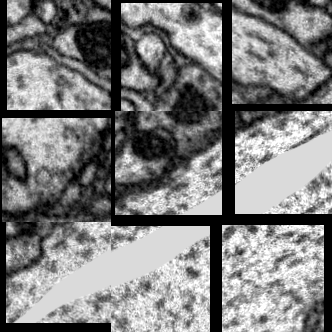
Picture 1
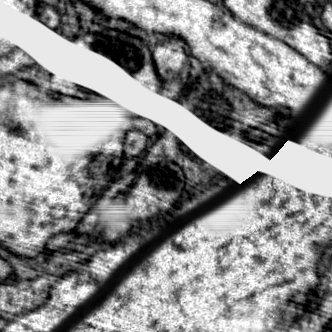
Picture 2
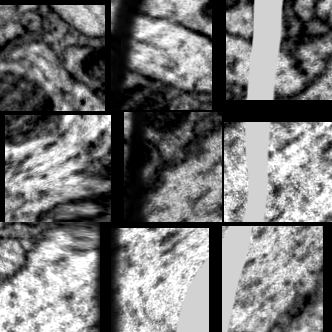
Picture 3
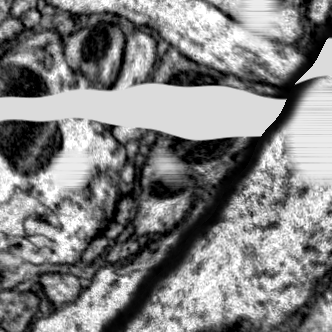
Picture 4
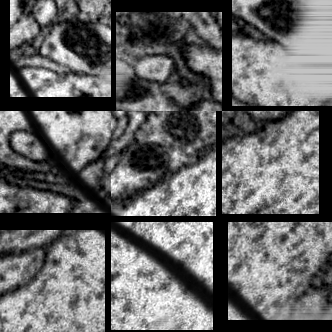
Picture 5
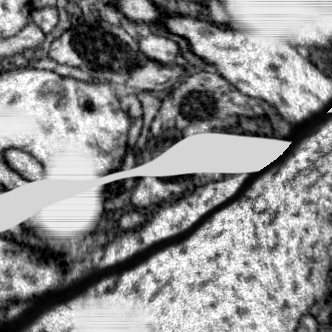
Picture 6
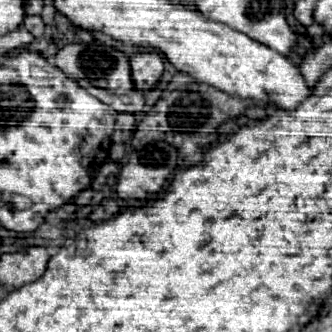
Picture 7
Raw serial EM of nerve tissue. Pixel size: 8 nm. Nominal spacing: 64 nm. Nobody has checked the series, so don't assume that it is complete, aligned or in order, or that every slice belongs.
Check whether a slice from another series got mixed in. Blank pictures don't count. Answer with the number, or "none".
none

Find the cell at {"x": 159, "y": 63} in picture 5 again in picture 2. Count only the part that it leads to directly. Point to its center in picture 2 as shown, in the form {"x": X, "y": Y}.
{"x": 170, "y": 58}

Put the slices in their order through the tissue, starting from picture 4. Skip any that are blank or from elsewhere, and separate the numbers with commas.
4, 3, 7, 2, 1, 6, 5

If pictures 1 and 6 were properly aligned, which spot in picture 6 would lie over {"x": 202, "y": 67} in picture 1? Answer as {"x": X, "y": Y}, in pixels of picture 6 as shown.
{"x": 213, "y": 72}

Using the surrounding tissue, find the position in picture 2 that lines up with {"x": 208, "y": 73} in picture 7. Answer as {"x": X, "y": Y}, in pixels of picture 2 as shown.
{"x": 230, "y": 73}

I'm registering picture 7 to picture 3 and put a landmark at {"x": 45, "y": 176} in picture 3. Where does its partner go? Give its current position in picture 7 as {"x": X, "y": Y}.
{"x": 48, "y": 174}

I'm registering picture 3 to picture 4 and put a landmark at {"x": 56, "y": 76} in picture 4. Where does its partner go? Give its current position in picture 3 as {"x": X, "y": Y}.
{"x": 59, "y": 84}

